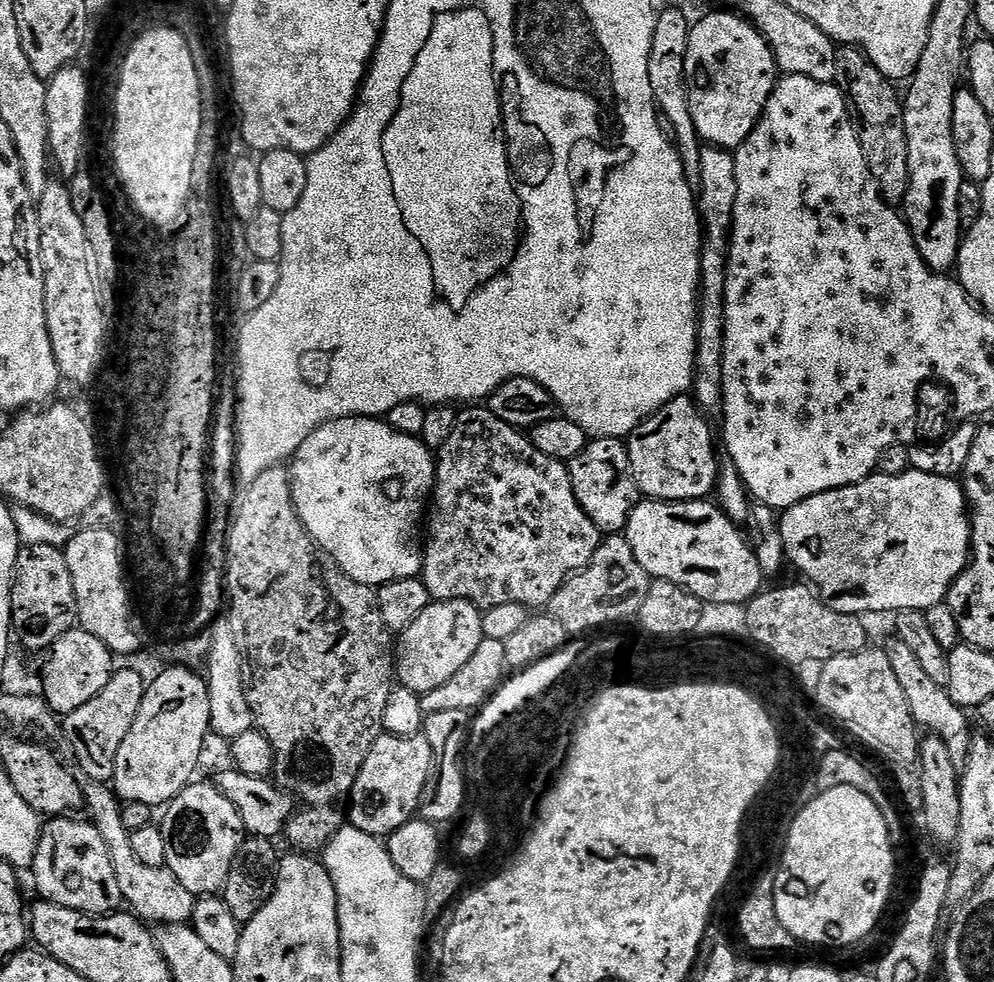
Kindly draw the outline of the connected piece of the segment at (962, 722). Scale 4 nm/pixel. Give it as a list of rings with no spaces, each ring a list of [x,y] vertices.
[[[897,636],[890,638],[887,643],[885,642],[884,649],[906,694],[911,713],[917,725],[924,730],[925,728],[928,729],[926,731],[931,735],[942,739],[948,747],[953,764],[958,768],[965,767],[972,751],[972,741],[974,739],[974,732],[972,732],[967,718],[969,715],[965,712],[965,709],[960,708],[953,702],[943,685],[934,682],[934,678],[930,677],[926,670],[923,670],[922,664],[918,662],[918,658],[914,656],[913,650],[906,645],[906,642],[902,642]]]

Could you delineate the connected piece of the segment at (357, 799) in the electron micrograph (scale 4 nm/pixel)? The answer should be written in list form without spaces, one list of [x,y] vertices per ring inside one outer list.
[[[383,733],[371,747],[349,795],[350,810],[346,812],[349,825],[381,838],[397,833],[419,813],[433,764],[436,764],[436,759],[425,737],[399,737]]]

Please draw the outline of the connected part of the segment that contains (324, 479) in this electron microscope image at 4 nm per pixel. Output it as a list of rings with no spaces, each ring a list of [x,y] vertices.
[[[372,414],[351,416],[350,418],[342,418],[341,420],[332,420],[329,424],[322,425],[306,442],[302,442],[302,446],[294,453],[295,460],[296,465],[291,465],[290,474],[294,479],[300,518],[309,534],[311,534],[312,539],[336,561],[337,566],[344,573],[350,578],[354,578],[358,582],[369,586],[393,584],[396,580],[411,580],[421,575],[424,566],[422,525],[425,523],[426,509],[429,507],[430,497],[433,495],[436,486],[436,469],[438,465],[433,453],[424,444],[422,439],[402,434],[390,427],[383,419],[377,418]]]

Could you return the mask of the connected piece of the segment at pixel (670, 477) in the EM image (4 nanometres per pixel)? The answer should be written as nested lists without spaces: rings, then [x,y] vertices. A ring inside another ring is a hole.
[[[687,395],[677,396],[665,404],[660,411],[648,417],[637,426],[634,435],[627,441],[628,453],[634,470],[636,484],[648,500],[661,502],[700,502],[717,491],[720,478],[722,456],[716,453],[718,436],[708,425],[709,417]]]

